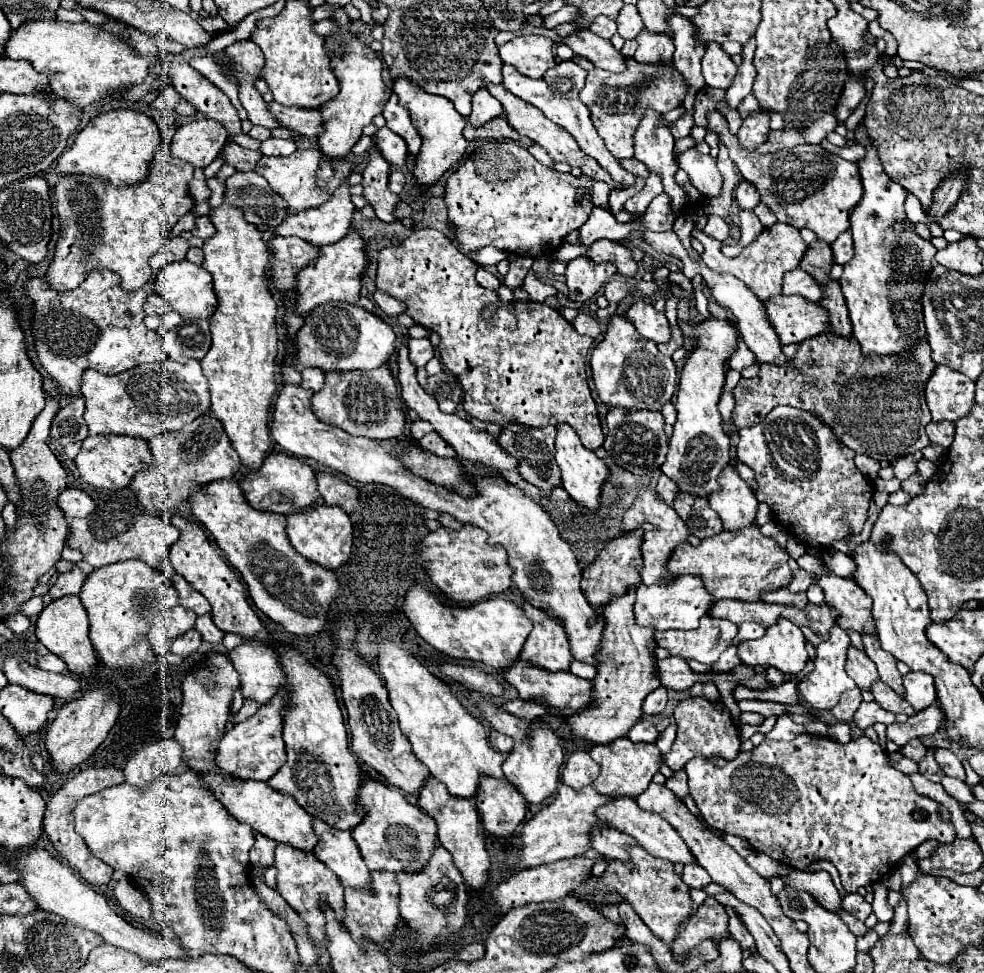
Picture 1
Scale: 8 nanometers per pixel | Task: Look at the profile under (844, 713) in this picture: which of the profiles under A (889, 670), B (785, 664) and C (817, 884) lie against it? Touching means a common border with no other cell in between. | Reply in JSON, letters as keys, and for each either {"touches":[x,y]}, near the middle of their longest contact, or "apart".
{"A":"apart","B":"apart","C":"apart"}

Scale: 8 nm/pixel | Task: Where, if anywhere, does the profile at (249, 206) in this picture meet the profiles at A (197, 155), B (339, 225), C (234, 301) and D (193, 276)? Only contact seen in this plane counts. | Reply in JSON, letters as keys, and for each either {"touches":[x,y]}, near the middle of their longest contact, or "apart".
{"A":"apart","B":{"touches":[276,225]},"C":{"touches":[242,213]},"D":"apart"}

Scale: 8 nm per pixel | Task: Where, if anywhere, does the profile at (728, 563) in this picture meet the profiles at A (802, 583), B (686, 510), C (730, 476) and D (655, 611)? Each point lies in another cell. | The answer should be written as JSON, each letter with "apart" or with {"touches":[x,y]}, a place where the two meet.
{"A":{"touches":[790,570]},"B":{"touches":[713,534]},"C":{"touches":[739,529]},"D":{"touches":[700,580]}}

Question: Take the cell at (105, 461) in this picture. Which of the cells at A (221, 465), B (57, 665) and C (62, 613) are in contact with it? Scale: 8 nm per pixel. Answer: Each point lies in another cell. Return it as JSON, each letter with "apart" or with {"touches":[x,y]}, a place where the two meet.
{"A":{"touches":[145,468]},"B":"apart","C":"apart"}

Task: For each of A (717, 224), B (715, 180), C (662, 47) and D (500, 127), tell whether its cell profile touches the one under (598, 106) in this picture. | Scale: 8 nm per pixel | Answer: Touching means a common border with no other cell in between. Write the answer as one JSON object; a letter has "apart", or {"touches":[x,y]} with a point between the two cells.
{"A":"apart","B":"apart","C":{"touches":[651,62]},"D":"apart"}

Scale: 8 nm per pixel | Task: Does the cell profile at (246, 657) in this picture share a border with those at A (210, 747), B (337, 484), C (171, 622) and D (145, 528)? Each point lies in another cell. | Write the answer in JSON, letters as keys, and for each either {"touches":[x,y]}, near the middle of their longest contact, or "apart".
{"A":{"touches":[236,671]},"B":"apart","C":"apart","D":"apart"}

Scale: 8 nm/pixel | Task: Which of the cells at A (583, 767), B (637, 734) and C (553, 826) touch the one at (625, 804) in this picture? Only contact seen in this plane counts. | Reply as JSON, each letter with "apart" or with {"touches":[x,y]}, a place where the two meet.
{"A":"apart","B":"apart","C":{"touches":[598,817]}}

